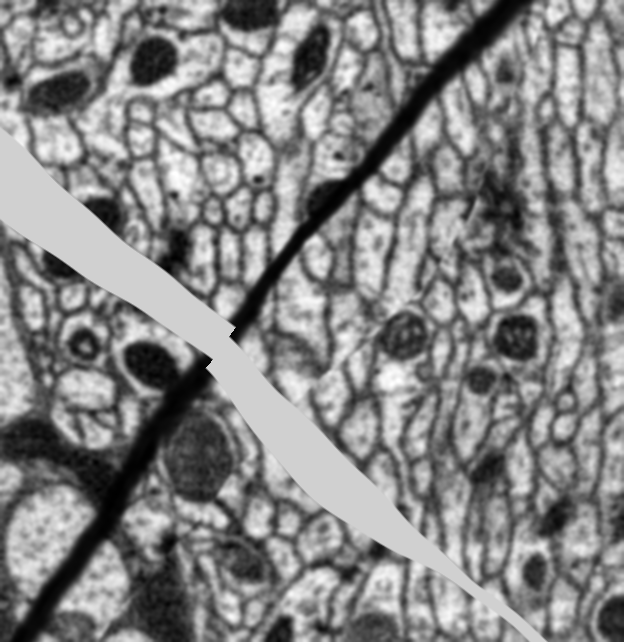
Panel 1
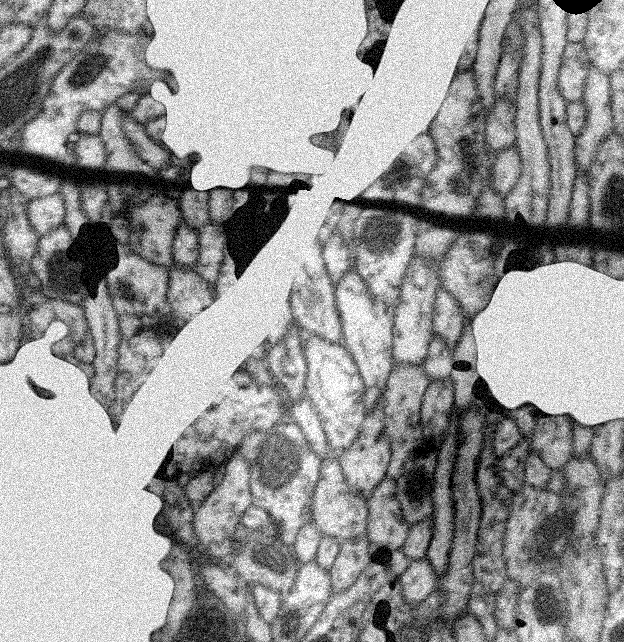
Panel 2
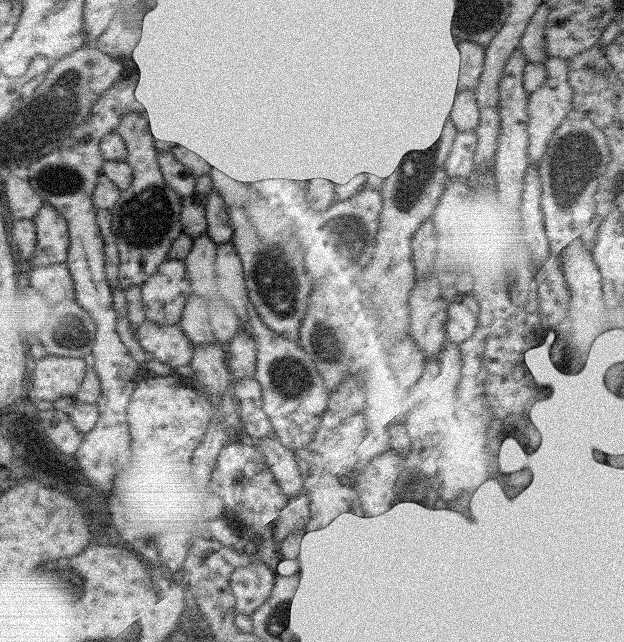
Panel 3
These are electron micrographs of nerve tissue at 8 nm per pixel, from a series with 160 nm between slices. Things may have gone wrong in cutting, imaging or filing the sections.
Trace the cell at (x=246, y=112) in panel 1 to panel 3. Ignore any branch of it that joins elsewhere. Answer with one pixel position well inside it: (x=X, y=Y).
(x=278, y=287)

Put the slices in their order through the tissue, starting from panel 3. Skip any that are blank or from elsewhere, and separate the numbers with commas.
3, 2, 1

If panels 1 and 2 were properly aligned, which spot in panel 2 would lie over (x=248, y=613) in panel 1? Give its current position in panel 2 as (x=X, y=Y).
(x=294, y=622)

